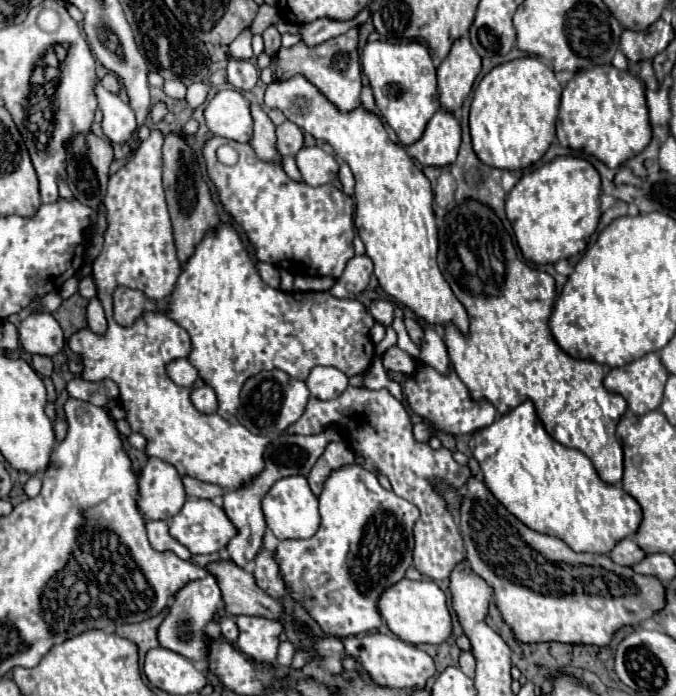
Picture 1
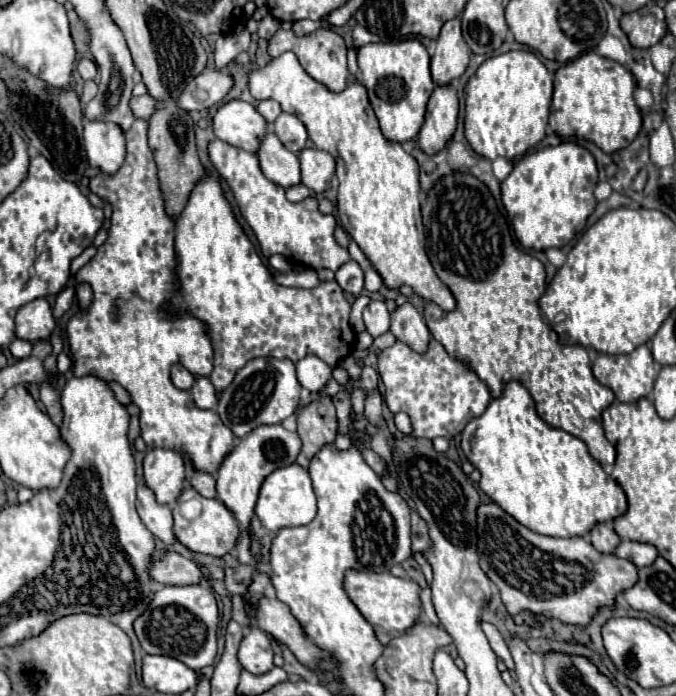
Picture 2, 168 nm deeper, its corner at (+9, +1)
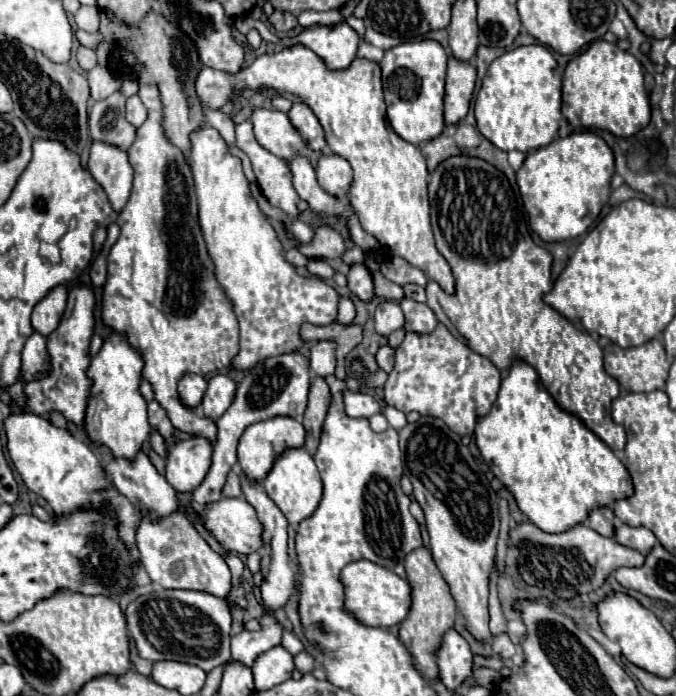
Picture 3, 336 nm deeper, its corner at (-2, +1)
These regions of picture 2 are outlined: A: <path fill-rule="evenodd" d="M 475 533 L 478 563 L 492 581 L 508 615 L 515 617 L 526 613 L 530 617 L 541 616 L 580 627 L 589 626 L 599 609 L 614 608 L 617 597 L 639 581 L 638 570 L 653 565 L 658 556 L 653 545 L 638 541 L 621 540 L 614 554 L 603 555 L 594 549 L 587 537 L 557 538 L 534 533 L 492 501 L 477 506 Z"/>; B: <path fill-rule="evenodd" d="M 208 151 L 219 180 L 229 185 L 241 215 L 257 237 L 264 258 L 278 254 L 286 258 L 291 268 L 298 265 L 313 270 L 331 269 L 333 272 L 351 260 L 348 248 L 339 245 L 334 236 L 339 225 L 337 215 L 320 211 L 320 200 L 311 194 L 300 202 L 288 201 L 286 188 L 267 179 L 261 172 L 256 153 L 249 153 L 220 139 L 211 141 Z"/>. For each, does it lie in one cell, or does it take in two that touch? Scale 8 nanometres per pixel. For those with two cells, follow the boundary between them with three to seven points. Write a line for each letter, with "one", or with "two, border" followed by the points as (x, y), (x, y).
A: two, border (613, 554), (616, 554), (621, 559), (628, 560), (638, 569)
B: one

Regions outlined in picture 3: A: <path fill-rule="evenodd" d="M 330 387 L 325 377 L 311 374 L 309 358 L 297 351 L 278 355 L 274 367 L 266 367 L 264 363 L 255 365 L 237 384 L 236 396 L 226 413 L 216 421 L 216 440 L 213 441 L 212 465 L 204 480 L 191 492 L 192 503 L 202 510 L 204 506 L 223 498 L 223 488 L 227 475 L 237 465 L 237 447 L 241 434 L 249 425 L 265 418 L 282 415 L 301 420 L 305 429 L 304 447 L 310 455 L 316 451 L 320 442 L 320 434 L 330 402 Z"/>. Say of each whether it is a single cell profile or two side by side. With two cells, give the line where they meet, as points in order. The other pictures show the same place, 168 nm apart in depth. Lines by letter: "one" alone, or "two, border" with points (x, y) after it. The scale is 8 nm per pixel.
A: two, border (312, 375), (306, 398), (301, 420)

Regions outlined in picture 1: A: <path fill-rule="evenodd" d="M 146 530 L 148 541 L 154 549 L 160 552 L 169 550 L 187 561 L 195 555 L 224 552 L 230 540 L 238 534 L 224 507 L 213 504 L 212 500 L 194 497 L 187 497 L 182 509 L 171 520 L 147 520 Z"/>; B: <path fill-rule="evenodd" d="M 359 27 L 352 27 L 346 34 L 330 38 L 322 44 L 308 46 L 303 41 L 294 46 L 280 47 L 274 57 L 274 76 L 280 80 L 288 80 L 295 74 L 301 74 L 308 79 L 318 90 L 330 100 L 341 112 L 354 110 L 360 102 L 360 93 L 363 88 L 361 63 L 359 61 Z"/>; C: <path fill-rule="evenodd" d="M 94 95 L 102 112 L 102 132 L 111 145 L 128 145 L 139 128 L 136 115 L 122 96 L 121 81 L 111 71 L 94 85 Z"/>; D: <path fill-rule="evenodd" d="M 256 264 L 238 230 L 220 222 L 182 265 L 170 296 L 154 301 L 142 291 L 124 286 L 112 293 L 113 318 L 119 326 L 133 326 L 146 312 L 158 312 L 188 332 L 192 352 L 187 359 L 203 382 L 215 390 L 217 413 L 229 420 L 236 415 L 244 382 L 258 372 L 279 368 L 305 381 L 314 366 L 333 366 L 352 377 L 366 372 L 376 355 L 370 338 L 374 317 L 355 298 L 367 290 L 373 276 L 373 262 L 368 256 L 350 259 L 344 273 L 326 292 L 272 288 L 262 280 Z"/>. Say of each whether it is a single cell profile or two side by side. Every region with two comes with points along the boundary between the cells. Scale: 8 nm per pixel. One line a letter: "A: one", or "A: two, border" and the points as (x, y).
A: two, border (169, 520), (169, 533), (194, 555)
B: one
C: two, border (98, 82), (111, 92), (121, 94)
D: two, border (329, 290), (337, 297), (355, 298)

